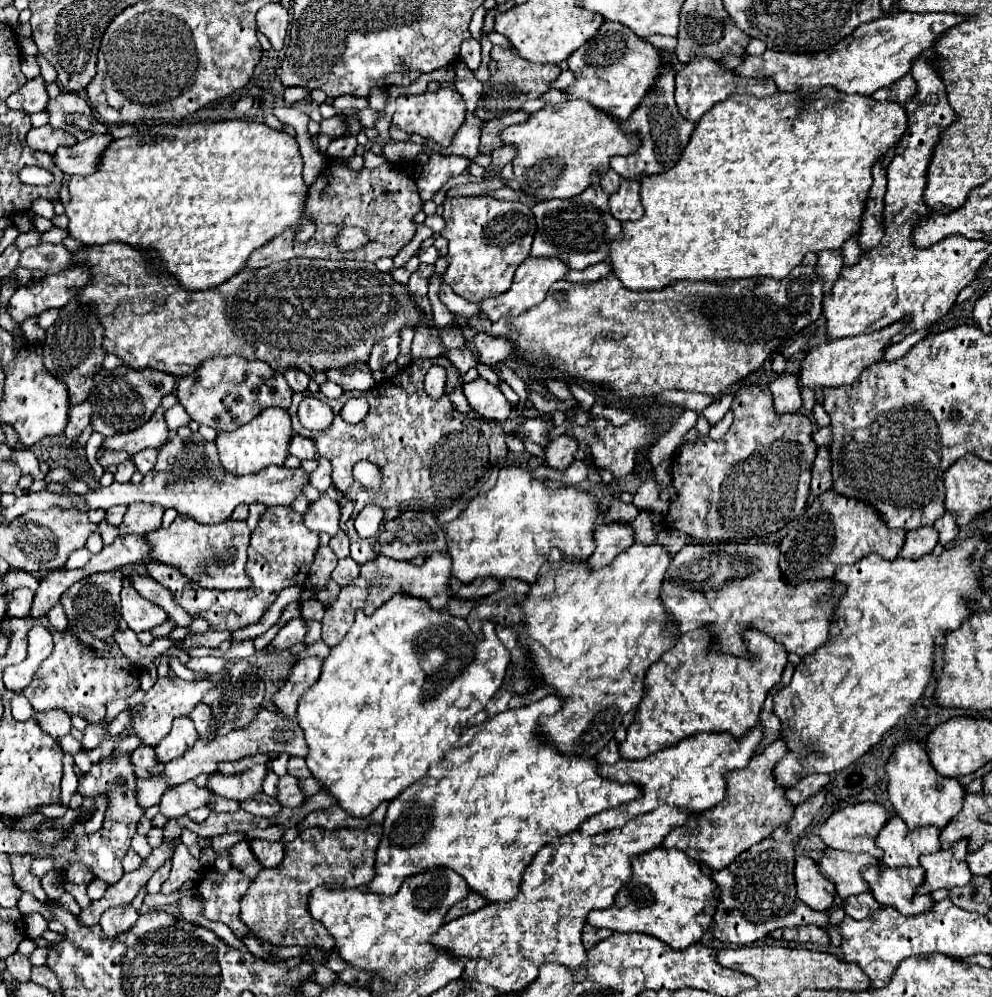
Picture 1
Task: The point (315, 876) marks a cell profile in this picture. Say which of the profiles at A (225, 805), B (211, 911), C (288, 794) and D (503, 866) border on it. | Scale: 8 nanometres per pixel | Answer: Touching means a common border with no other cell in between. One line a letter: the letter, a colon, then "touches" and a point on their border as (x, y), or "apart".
A: apart
B: touches (239, 914)
C: apart
D: touches (375, 854)

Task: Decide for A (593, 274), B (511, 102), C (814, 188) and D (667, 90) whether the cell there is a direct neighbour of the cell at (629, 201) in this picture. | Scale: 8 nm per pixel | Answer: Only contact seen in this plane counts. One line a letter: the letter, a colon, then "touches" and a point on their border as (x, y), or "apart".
A: apart
B: apart
C: touches (641, 205)
D: touches (631, 178)

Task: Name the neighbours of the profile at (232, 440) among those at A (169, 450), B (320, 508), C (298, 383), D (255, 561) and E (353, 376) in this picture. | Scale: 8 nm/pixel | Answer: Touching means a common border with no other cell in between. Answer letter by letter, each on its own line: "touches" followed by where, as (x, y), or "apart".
A: touches (242, 475)
B: apart
C: apart
D: apart
E: apart

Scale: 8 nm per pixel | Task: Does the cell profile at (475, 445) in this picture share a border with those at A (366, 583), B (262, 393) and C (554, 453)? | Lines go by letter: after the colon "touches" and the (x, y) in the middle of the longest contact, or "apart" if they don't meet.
A: touches (368, 561)
B: touches (290, 401)
C: apart

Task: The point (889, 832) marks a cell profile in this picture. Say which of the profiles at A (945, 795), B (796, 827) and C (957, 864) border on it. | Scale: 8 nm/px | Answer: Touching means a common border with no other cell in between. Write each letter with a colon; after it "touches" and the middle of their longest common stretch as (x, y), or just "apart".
A: touches (917, 826)
B: apart
C: touches (927, 853)

